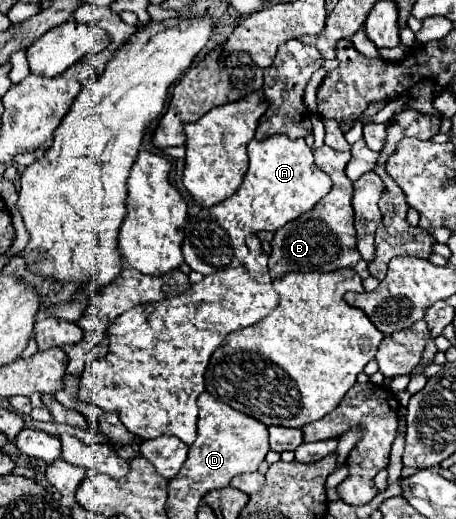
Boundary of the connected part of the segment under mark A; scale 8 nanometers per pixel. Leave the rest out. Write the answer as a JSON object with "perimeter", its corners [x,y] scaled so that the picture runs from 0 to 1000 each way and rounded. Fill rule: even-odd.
{"perimeter":[[[594,262],[590,270],[550,270],[542,277],[546,328],[511,378],[454,401],[454,412],[410,420],[401,493],[419,520],[445,532],[476,524],[515,501],[515,478],[529,474],[529,451],[564,451],[572,443],[603,447],[621,432],[647,424],[682,405],[721,366],[721,339],[686,312],[682,285],[669,266],[643,270],[634,262]]]}

